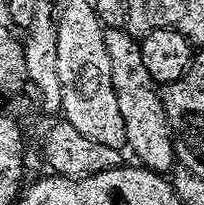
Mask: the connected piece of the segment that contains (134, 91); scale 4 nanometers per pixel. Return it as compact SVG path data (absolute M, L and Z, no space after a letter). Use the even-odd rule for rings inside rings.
M111 29L105 30L104 41L110 57L110 81L114 85L118 113L122 115L122 125L126 129L124 142L127 150L136 154L135 162L139 166L159 173L171 172L174 167L173 138L168 130L168 118L160 100L158 85L142 62L139 42L133 36Z

